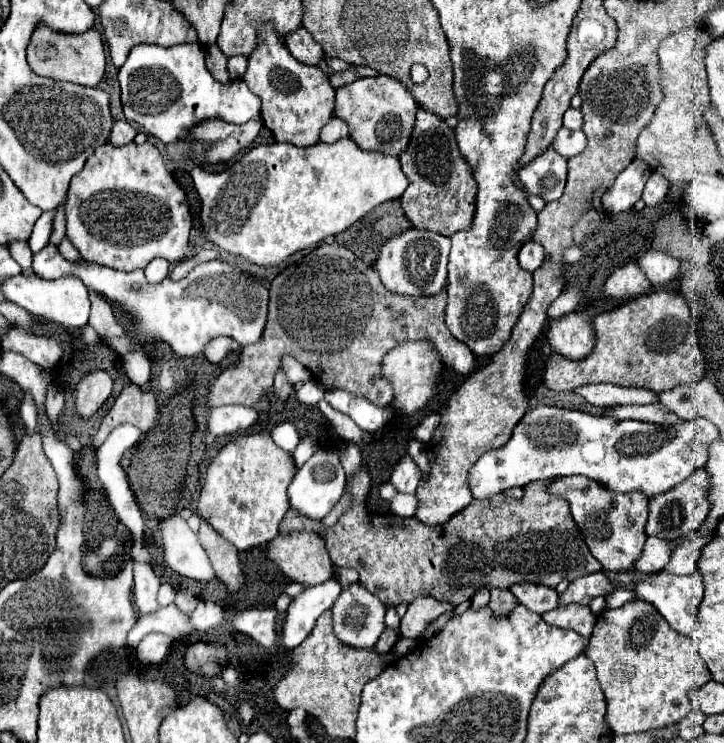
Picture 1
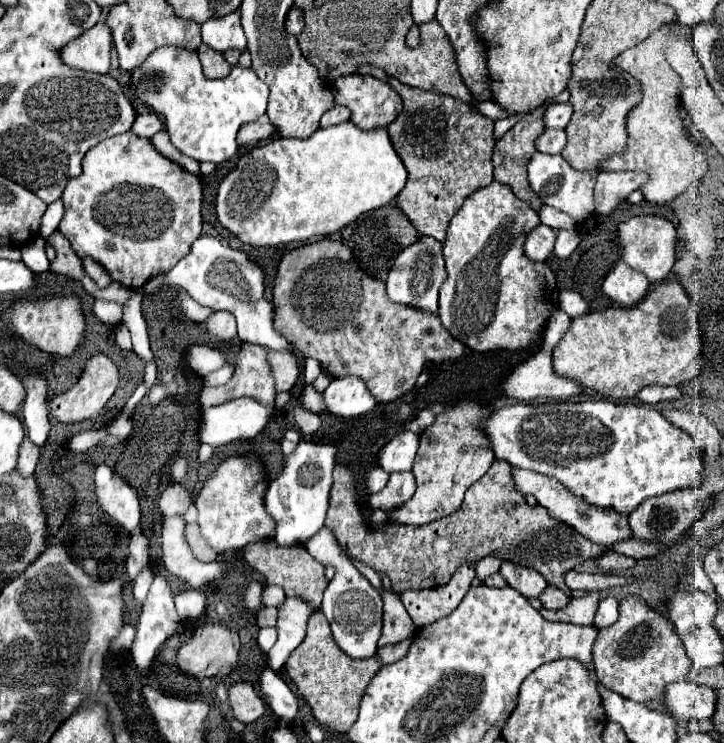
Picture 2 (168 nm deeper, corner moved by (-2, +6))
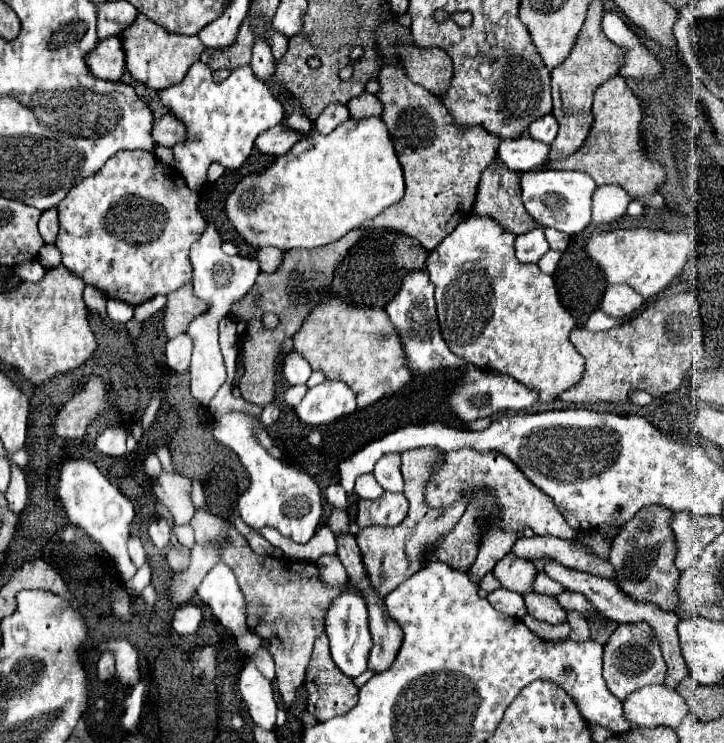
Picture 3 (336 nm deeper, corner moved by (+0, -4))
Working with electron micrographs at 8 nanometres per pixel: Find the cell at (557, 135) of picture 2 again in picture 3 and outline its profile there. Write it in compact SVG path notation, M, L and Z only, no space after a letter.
M506 138L500 142L498 148L498 160L506 164L506 168L516 170L516 172L526 172L540 168L548 162L550 156L550 146L536 142L532 138Z

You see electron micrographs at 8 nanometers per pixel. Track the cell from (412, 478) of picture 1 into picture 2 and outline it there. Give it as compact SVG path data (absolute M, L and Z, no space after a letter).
M398 472L392 474L386 488L370 494L368 496L368 504L372 510L392 510L392 508L400 508L404 502L408 502L414 496L416 490L416 482L414 482L414 474L412 472Z

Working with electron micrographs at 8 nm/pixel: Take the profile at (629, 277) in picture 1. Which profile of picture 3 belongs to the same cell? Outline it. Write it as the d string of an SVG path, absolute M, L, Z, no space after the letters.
M614 284L608 286L604 292L600 308L614 318L630 318L644 306L644 298L626 284Z

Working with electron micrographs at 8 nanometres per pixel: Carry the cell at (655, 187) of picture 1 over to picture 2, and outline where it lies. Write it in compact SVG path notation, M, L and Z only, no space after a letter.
M600 172L594 186L594 202L598 214L610 214L630 192L648 180L642 172Z

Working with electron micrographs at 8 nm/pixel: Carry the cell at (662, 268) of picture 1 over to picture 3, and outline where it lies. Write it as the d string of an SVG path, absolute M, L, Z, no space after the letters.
M650 228L598 232L588 240L586 246L590 258L602 268L608 284L628 284L644 298L660 294L674 278L678 278L694 248L696 244L686 232L674 234Z

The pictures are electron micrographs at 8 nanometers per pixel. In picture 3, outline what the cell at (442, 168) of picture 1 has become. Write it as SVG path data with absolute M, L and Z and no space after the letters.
M396 66L384 68L378 82L382 86L378 98L384 104L382 120L388 126L404 170L406 194L400 202L384 210L374 220L374 226L408 234L432 252L444 236L472 214L478 180L496 158L502 138L488 134L480 126L458 126L438 96L408 80Z

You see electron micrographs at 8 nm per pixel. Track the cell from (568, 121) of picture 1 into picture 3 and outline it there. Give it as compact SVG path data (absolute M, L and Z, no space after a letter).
M546 114L538 120L534 120L530 126L528 126L528 134L538 140L538 142L544 142L544 144L552 144L552 140L556 138L558 134L558 122L552 114Z

